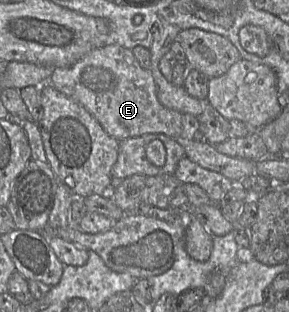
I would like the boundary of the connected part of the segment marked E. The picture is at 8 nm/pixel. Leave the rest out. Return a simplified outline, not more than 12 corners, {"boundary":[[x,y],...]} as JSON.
{"boundary":[[94,48],[47,83],[117,141],[180,139],[131,49]]}

